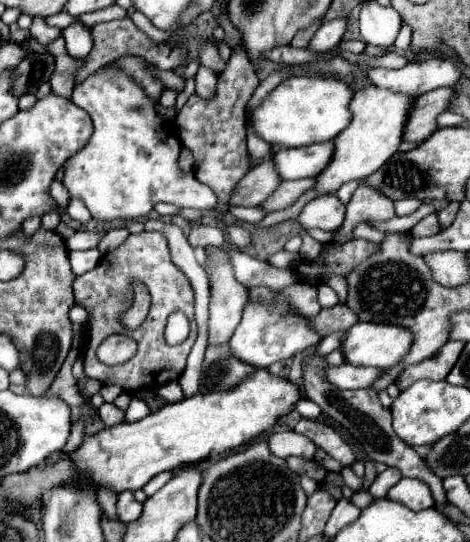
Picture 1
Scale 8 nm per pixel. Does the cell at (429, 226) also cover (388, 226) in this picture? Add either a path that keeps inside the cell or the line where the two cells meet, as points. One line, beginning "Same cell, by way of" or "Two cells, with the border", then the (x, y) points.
Two cells, with the border (409, 235), (410, 231), (414, 228), (414, 226), (416, 226), (416, 224), (419, 223), (425, 216), (437, 212)

